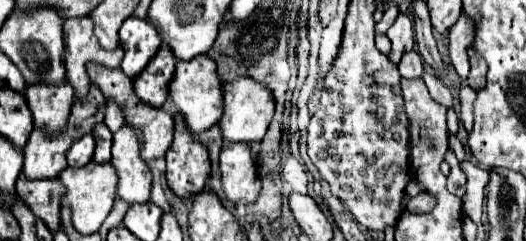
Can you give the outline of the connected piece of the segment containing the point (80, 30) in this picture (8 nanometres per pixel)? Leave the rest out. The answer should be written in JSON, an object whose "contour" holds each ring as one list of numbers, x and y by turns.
{"contour":[[67,18,63,24,65,32,65,68,67,80,75,88,77,98,85,98,89,92,89,76,87,76,87,62,97,62,109,68,117,68,123,58,121,46,113,52,101,50,97,36,93,34,93,20,85,18]]}

